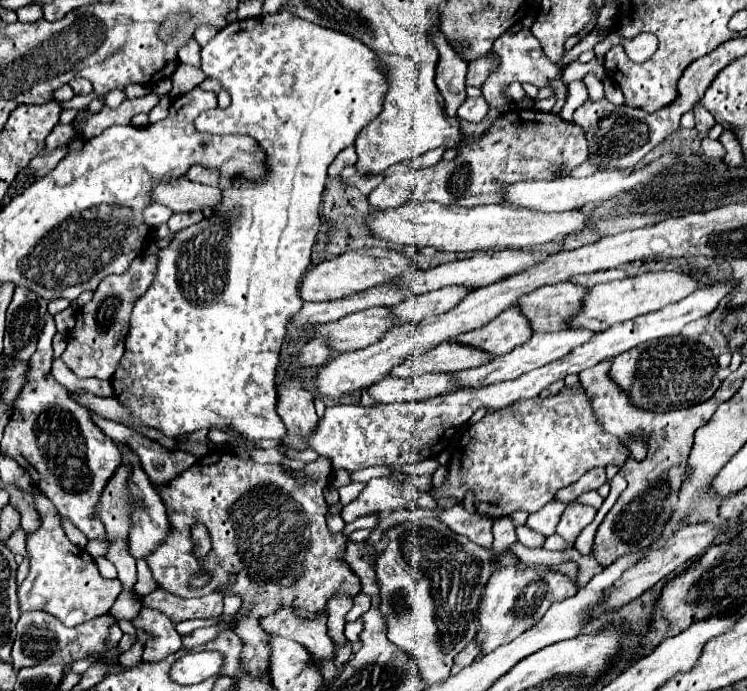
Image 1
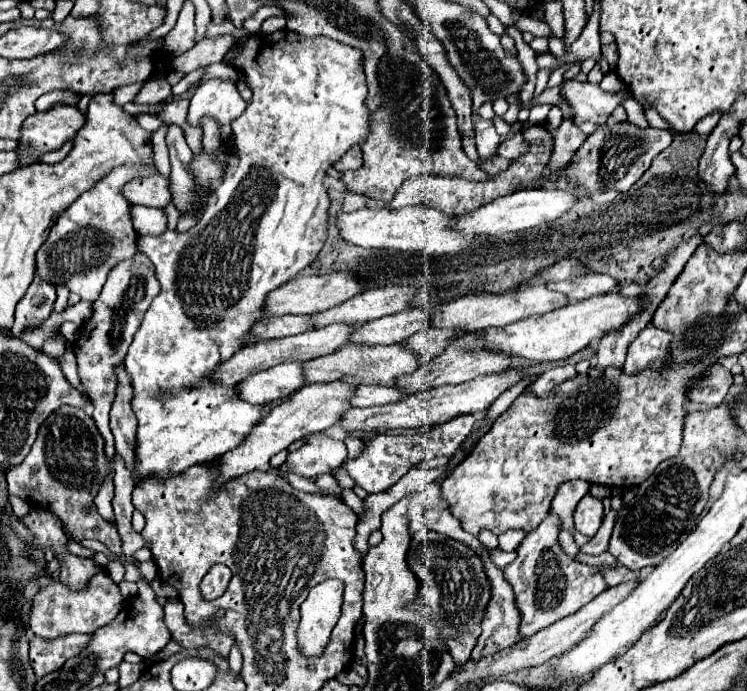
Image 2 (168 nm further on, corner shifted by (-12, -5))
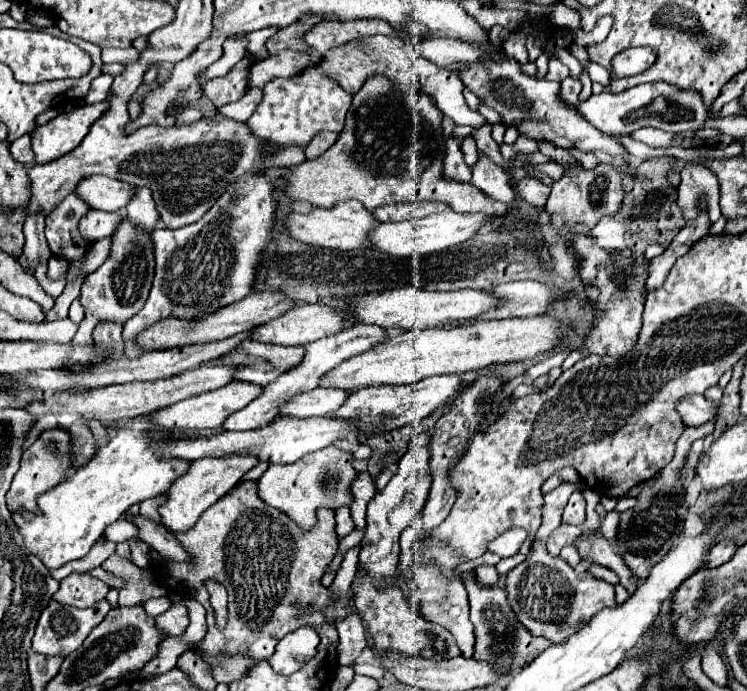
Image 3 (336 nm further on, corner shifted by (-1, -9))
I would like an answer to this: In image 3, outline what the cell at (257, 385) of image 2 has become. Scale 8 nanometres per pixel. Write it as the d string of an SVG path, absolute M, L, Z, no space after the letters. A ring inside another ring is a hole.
M231 381L229 385L197 395L197 397L189 397L185 401L179 401L177 405L169 405L165 411L157 411L157 421L161 421L161 425L165 425L167 429L177 429L177 431L201 431L201 429L213 429L223 425L223 421L233 415L235 411L243 409L245 405L249 405L253 399L257 399L263 393L263 387L257 383L249 383L249 381Z

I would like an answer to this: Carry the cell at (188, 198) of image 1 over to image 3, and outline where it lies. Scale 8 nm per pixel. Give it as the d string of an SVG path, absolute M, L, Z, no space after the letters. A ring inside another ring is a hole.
M93 175L77 185L77 195L89 201L91 209L101 211L121 211L135 197L135 185L109 179L105 175Z

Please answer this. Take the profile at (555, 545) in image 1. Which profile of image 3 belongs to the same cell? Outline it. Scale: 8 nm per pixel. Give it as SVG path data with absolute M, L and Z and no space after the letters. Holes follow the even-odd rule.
M591 563L587 571L589 571L589 573L593 575L593 577L599 577L599 579L603 579L603 581L611 583L611 585L619 583L619 577L617 577L617 573L615 573L615 571L611 571L611 569L607 569L607 567L603 567L603 565L597 565L597 563Z

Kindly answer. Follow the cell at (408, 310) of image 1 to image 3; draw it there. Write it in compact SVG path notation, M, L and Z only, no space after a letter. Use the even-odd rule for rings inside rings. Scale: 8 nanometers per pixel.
M357 323L357 325L351 325L349 329L333 335L333 337L323 337L323 339L317 339L317 341L305 345L307 353L305 353L305 359L301 361L301 365L297 365L297 369L291 369L289 373L281 375L277 381L273 381L273 385L267 385L265 393L261 397L257 397L255 401L251 401L245 409L241 409L241 411L233 413L231 417L227 417L227 421L223 423L223 427L229 429L229 431L245 431L245 429L265 427L269 421L273 421L277 417L279 409L285 403L289 403L291 397L295 397L299 393L305 393L309 389L315 389L325 373L329 373L331 369L335 369L343 361L369 351L373 345L379 345L381 341L389 341L389 339L391 339L391 335L389 335L389 331L385 327Z

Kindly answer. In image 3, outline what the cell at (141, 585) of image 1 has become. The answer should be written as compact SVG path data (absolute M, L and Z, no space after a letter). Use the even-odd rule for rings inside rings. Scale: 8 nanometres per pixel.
M105 541L103 545L93 545L93 549L85 557L77 559L77 561L71 561L69 565L61 565L61 569L53 569L51 571L51 577L57 579L57 581L61 581L61 579L65 579L67 575L71 575L75 571L83 573L83 571L91 571L95 567L101 567L101 563L111 553L115 553L115 543L111 543L111 541Z

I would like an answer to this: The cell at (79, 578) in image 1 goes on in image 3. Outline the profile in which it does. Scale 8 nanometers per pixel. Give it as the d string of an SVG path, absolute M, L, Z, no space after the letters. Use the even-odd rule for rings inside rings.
M107 599L97 601L97 605L93 605L89 609L77 609L71 605L61 605L57 601L49 601L49 605L39 615L35 635L31 641L31 649L35 653L43 653L43 655L67 657L69 653L73 653L75 649L79 649L83 645L83 641L87 639L91 629L103 621L103 617L109 613L109 609L111 609L111 603Z

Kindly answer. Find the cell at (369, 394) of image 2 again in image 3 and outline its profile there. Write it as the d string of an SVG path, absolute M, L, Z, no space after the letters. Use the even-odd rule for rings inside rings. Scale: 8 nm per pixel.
M317 387L313 391L301 393L289 401L289 405L283 405L279 413L283 417L323 417L333 415L339 411L339 407L347 401L351 391L343 389L323 389Z

